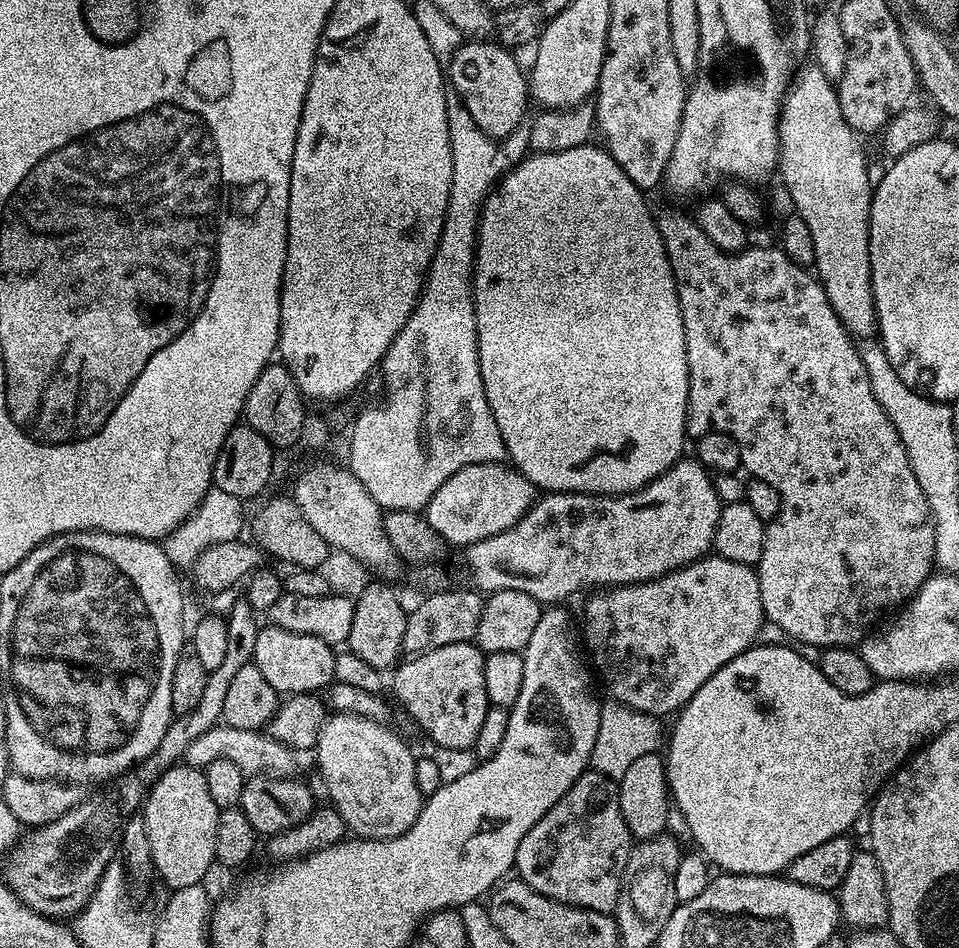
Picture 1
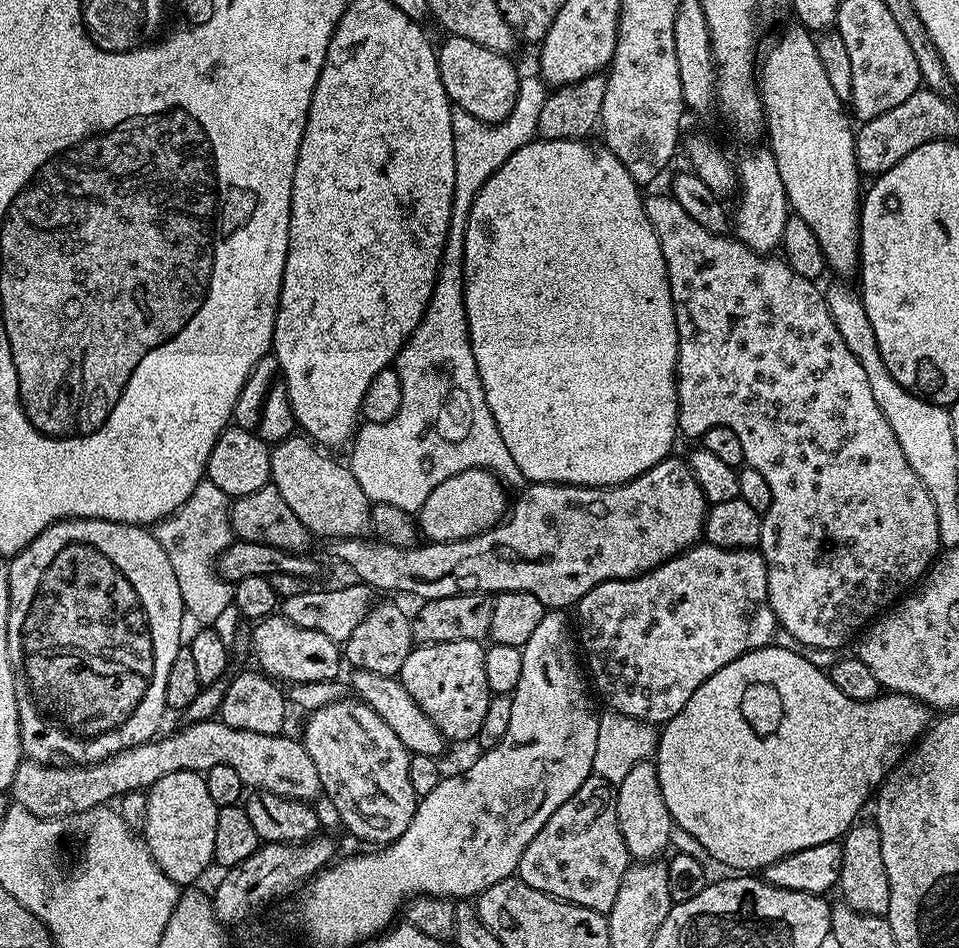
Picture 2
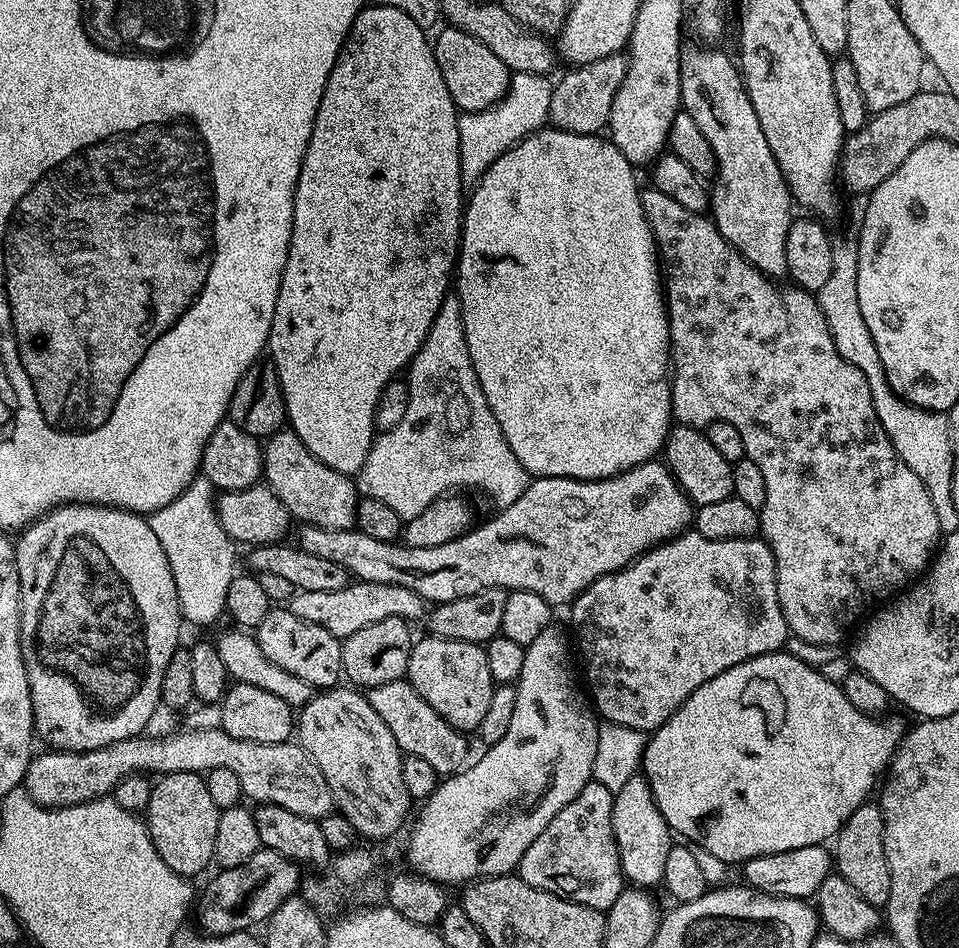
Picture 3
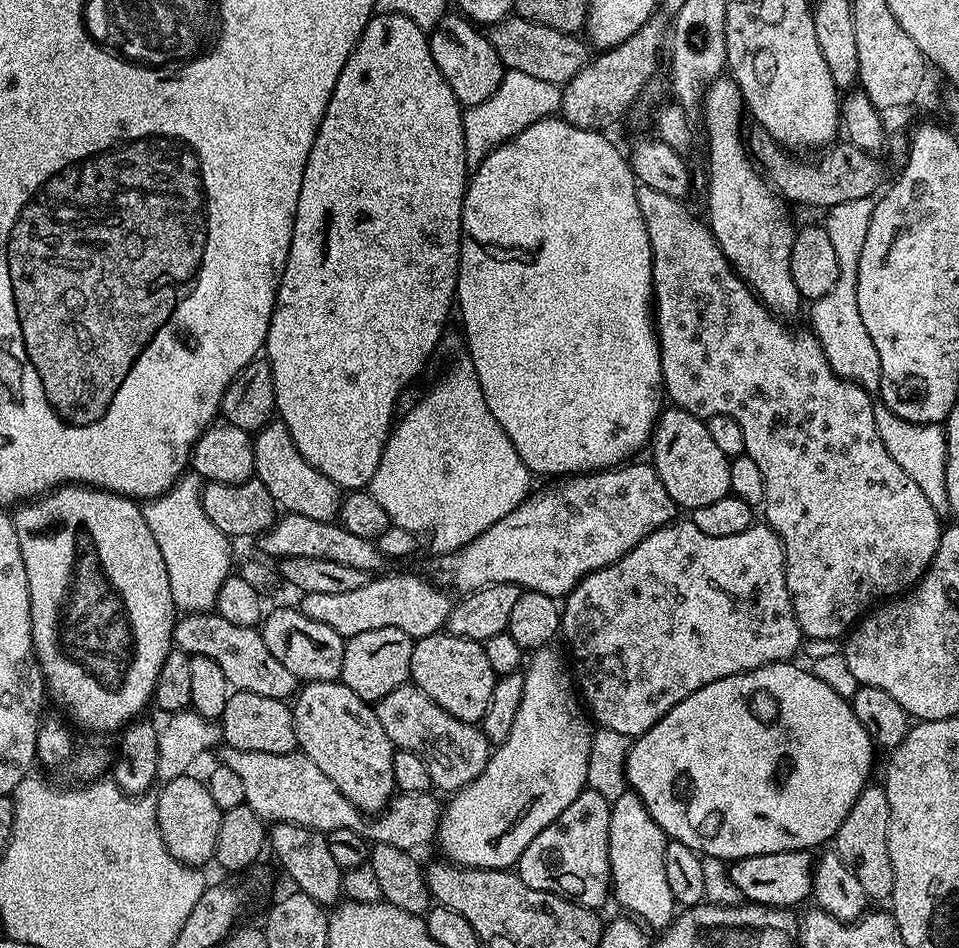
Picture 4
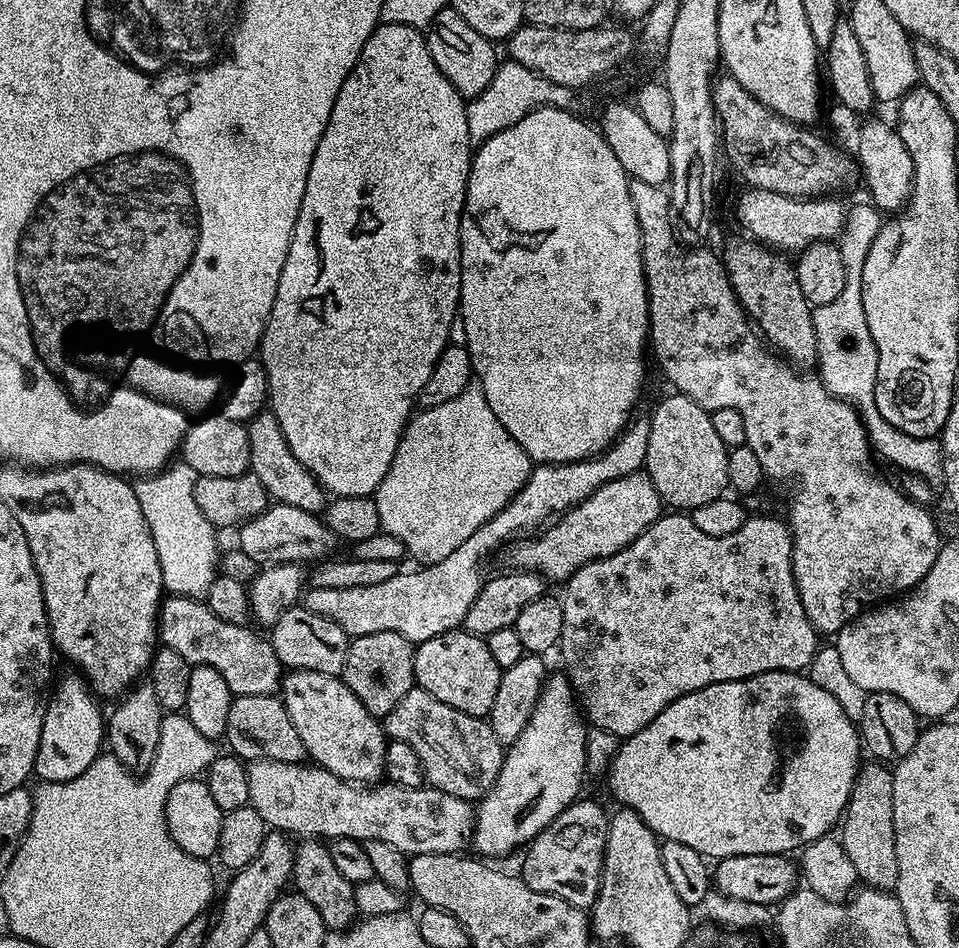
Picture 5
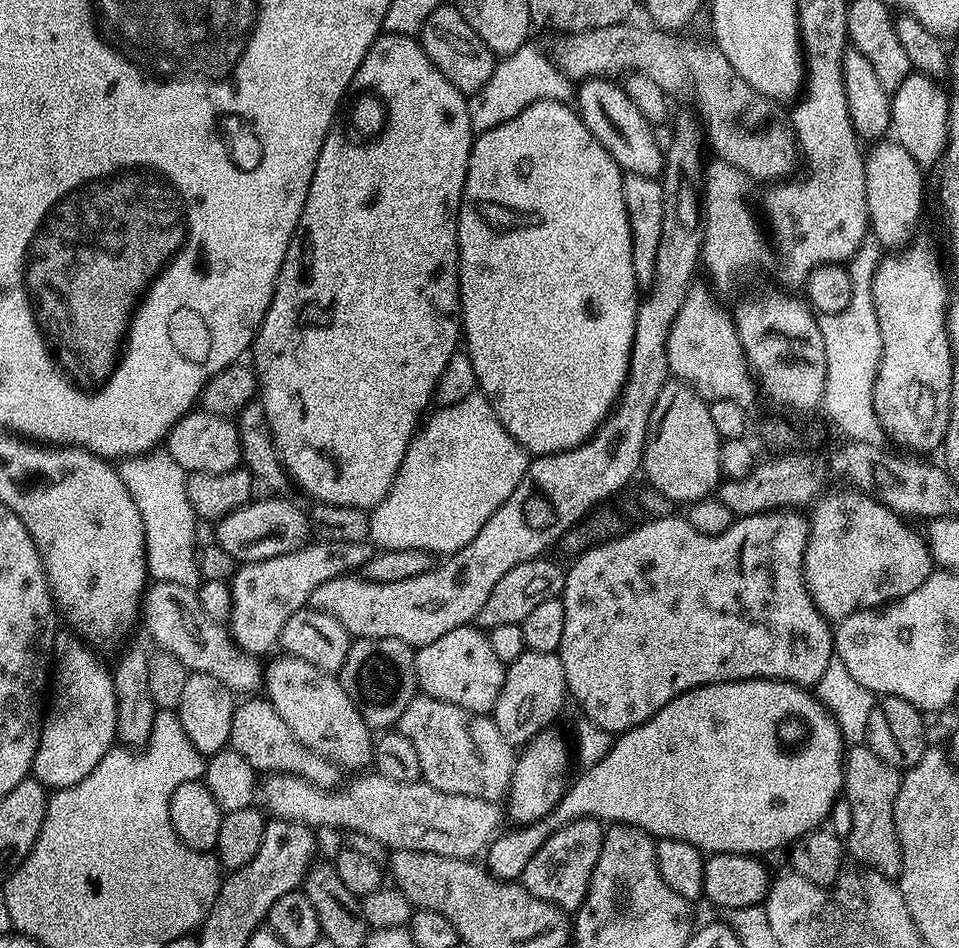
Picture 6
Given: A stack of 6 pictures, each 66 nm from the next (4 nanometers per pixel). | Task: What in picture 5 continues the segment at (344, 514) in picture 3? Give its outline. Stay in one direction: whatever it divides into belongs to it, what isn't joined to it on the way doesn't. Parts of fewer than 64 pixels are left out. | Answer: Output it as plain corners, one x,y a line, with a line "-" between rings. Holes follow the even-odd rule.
271,410
259,412
253,420
248,421
246,427
250,438
250,470
256,475
258,482
262,482
269,497
278,504
298,506
298,510
323,513
326,503
324,488
288,449
288,443
278,426
276,415

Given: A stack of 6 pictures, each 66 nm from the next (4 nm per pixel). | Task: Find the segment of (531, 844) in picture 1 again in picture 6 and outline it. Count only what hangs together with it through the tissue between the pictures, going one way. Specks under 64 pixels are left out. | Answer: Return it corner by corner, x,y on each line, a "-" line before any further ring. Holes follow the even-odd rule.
595,818
575,820
564,824
546,838
546,842
530,858
522,877
522,883
534,898
542,898
551,904
557,904
565,910
575,910
584,906
584,899
590,886
590,878
594,874
594,866
598,866
598,854
602,854
605,825

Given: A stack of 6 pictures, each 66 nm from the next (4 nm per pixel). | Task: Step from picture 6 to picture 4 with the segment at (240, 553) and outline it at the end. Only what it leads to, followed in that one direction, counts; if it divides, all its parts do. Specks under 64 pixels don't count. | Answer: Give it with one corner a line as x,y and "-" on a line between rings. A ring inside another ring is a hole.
289,512
281,515
271,528
258,537
258,544
265,552
261,553
268,558
326,558
329,562
346,562
346,566
355,566
370,574
381,571
382,557
375,543
358,538
358,534
350,534
340,523
331,520
302,518
302,514

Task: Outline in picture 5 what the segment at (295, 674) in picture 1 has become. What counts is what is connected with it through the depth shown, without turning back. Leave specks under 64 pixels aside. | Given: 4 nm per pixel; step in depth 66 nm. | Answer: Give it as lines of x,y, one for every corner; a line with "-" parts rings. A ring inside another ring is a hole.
303,606
285,608
271,625
270,639
272,649
285,669
314,670
318,674
340,676
344,671
344,663
348,657
350,637
330,618
322,618

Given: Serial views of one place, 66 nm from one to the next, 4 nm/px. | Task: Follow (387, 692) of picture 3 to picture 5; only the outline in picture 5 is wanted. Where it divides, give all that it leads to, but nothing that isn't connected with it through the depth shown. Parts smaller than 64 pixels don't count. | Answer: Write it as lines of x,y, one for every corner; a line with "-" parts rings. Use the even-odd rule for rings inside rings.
412,687
394,710
390,710
382,717
382,727
391,739
406,742
418,754
424,767
425,781
431,787
442,790
446,794
454,794
458,798
469,802
479,801
480,797
492,788
493,782
501,770
505,749
500,739
494,734
491,723
484,718
471,716
462,710
454,710
454,706
446,706
446,702
438,702
434,694
421,688

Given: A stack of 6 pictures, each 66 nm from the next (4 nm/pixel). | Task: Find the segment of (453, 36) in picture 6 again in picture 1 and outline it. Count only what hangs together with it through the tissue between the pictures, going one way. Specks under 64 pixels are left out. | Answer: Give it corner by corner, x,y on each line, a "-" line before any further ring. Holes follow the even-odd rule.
476,38
471,42
461,43
446,64
446,80
451,91
460,97
466,110
470,110
470,118
474,118
478,130
482,130
495,141
503,140
521,127
529,115
530,80
525,69
523,72
519,62
512,56
515,55
499,43

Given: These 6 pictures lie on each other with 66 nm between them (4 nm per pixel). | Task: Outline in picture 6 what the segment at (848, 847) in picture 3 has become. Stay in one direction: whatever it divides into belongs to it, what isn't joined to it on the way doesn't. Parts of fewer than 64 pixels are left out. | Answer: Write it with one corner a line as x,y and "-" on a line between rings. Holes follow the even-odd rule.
857,743
847,749
844,757
844,786
842,789
843,799
850,802
852,807
852,821
850,822
850,834
846,838
846,852
849,857
857,860
857,865
865,869
877,872
889,878
899,877
902,858
900,853
900,833
896,831
894,822
894,806
900,789
901,769
890,766
870,750
867,743

